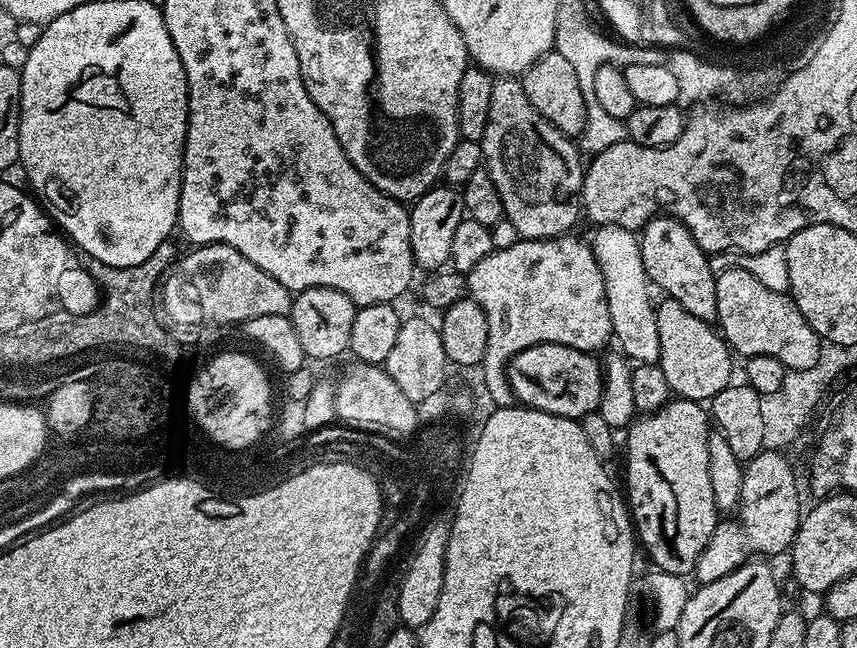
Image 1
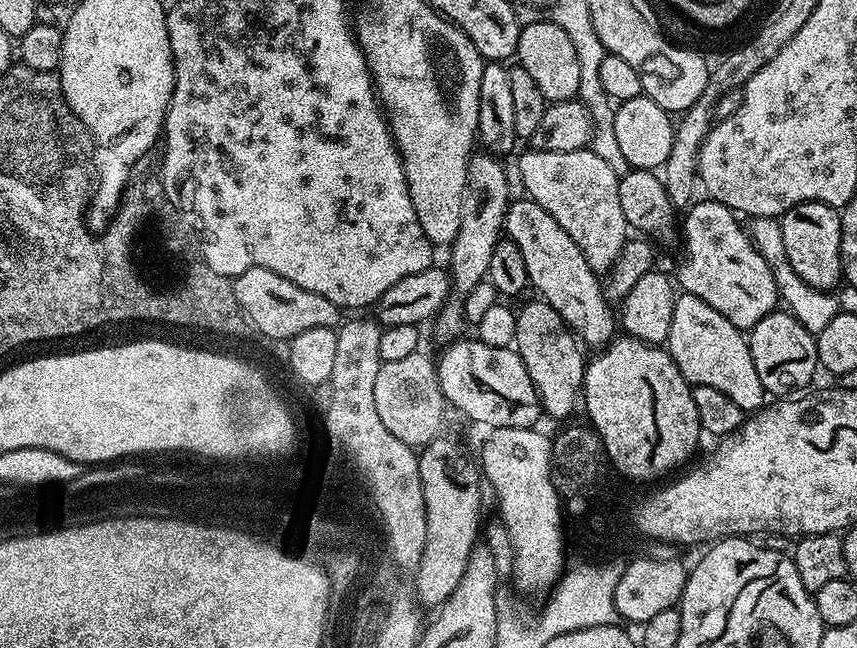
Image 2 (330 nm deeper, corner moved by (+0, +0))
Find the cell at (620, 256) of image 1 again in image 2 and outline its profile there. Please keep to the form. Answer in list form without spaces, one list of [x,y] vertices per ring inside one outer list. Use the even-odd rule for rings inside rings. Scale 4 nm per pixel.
[[[591,147],[570,150],[569,152],[537,152],[528,150],[520,160],[520,180],[524,183],[527,199],[533,200],[570,238],[574,238],[574,246],[582,250],[586,262],[598,274],[607,274],[612,269],[612,263],[618,258],[622,246],[630,238],[630,229],[626,222],[626,214],[622,214],[622,202],[618,202],[618,186],[620,176],[598,154],[594,154]]]

